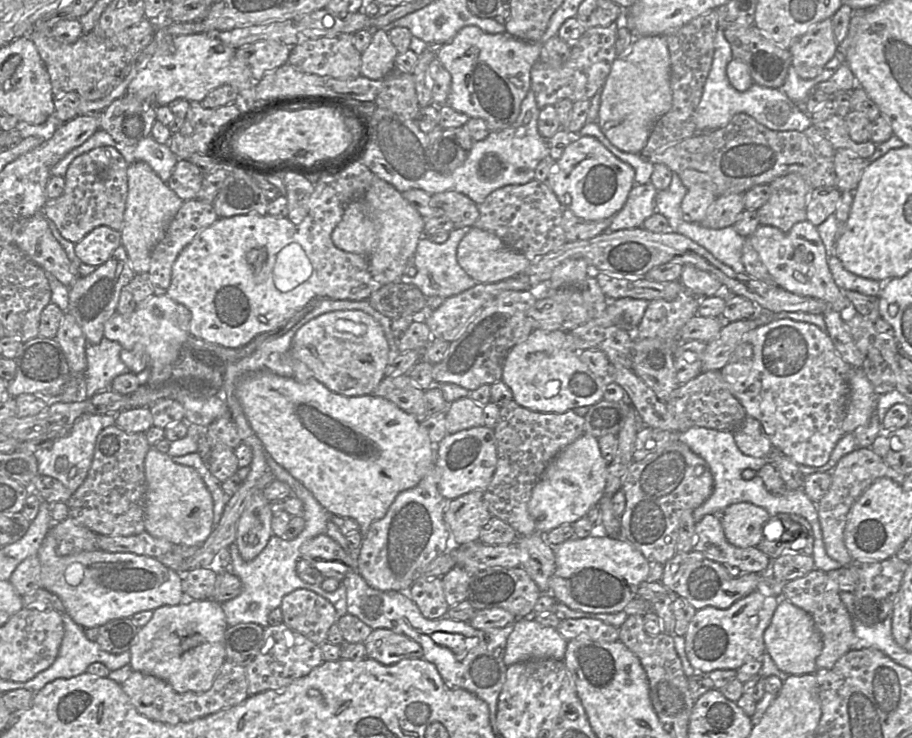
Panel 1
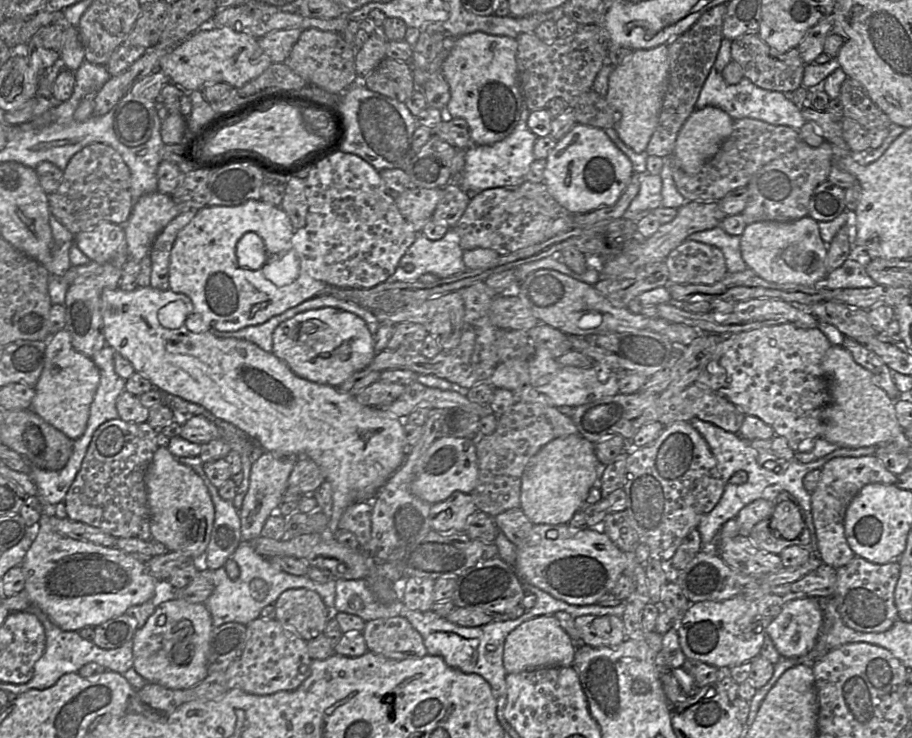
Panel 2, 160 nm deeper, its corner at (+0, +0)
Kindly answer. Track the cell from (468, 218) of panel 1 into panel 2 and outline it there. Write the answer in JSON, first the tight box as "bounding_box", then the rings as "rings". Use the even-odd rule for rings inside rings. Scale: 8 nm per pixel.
{"bounding_box":[393,187,444,233],"rings":[[[412,187],[400,195],[393,196],[402,216],[417,233],[421,233],[443,198],[444,188]]]}

